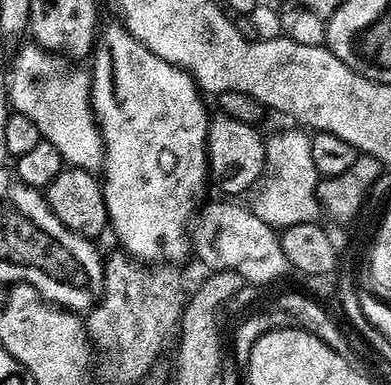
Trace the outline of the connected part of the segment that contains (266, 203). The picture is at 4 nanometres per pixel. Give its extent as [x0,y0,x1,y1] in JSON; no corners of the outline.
[250,126,322,230]

